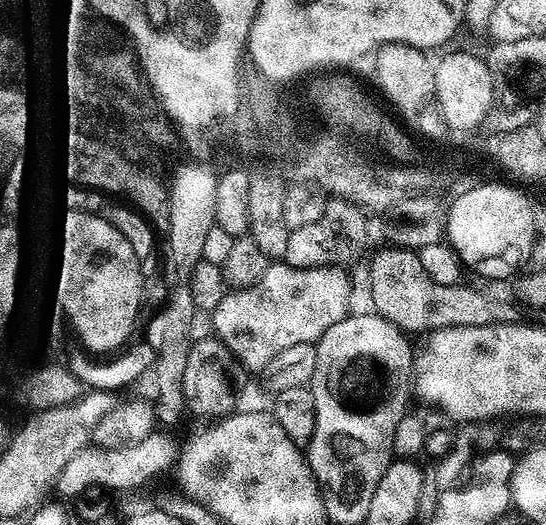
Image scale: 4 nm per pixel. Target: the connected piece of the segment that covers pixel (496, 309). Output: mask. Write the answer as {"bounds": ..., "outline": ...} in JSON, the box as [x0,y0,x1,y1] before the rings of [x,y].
{"bounds":[371,246,516,334],"outline":[[[387,246],[371,260],[371,304],[378,315],[383,316],[393,326],[405,334],[423,332],[430,334],[438,328],[460,328],[461,326],[485,326],[486,324],[506,324],[516,319],[514,303],[490,300],[475,288],[463,288],[459,284],[441,286],[429,278],[425,266],[421,266],[418,251],[398,246]]]}

